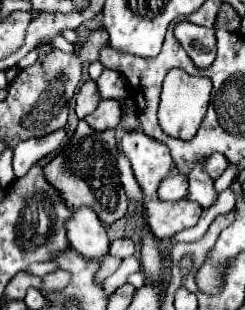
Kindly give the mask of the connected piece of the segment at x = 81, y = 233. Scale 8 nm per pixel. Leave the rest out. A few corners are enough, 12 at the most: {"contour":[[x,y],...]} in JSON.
{"contour":[[91,208],[67,220],[71,246],[87,260],[109,254],[105,226]]}

